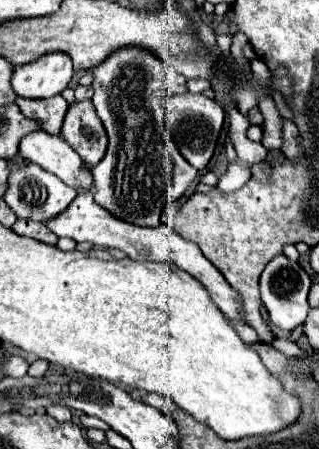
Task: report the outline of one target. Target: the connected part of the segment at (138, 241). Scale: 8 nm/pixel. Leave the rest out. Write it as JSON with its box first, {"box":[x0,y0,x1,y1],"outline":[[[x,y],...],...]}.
{"box":[46,192,246,324],"outline":[[[86,192],[86,194],[78,194],[74,198],[74,202],[64,212],[46,220],[46,226],[56,236],[66,236],[66,238],[72,238],[76,242],[90,242],[94,246],[104,246],[104,248],[120,248],[132,260],[154,260],[154,262],[176,264],[180,270],[188,272],[190,276],[194,276],[198,282],[202,282],[208,288],[210,298],[224,312],[224,316],[228,316],[234,322],[246,324],[246,320],[242,318],[242,310],[240,310],[242,308],[242,296],[226,282],[226,278],[212,266],[212,262],[208,262],[204,258],[204,254],[200,252],[200,248],[194,242],[184,240],[168,224],[162,224],[158,228],[142,228],[142,226],[122,222],[122,220],[114,218],[108,210],[98,206],[94,202],[92,192]]]}

